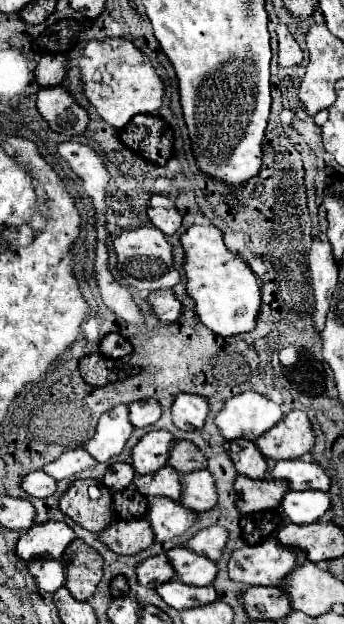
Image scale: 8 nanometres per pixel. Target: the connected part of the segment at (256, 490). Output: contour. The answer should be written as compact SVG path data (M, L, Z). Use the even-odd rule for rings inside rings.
M238 476L234 486L236 486L236 492L240 494L238 510L242 514L278 508L278 502L282 498L282 492L284 494L290 492L290 486L286 486L286 482L278 482L274 478L252 480L252 478L246 478L246 476ZM274 486L284 486L284 490L274 488Z

